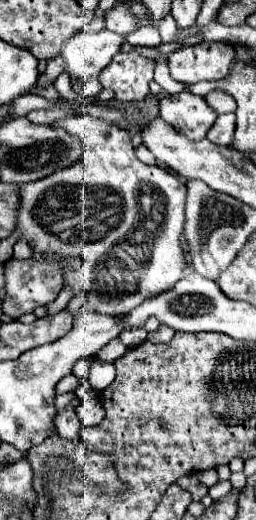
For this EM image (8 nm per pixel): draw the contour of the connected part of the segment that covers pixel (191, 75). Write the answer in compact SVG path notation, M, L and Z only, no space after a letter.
M201 42L173 52L169 56L169 72L171 78L181 84L223 80L231 70L233 58L233 46L227 46L225 42Z

